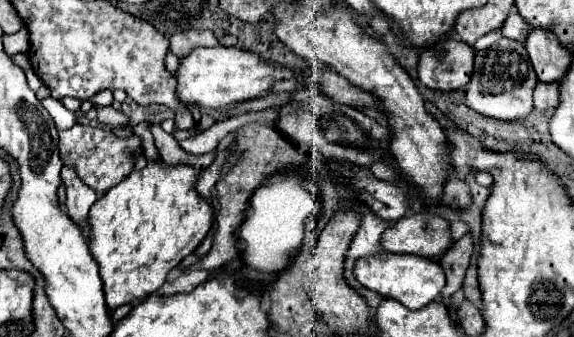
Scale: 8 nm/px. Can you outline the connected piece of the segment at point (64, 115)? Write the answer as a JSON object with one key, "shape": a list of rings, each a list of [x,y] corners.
{"shape":[[[64,105],[58,107],[58,115],[52,115],[52,119],[54,119],[58,129],[68,129],[76,123],[76,115],[72,111],[68,111]]]}

